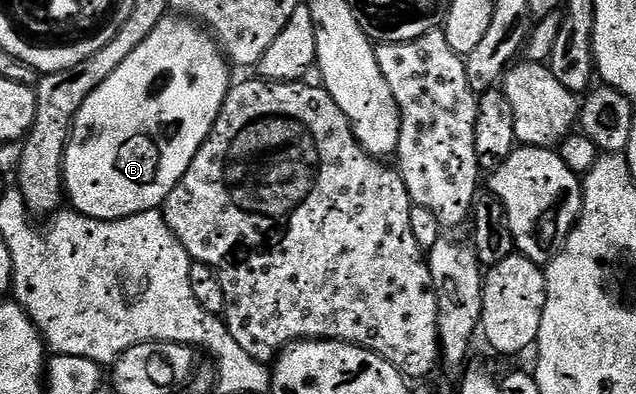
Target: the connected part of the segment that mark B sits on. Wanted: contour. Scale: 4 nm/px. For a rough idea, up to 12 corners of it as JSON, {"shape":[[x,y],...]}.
{"shape":[[194,18],[162,19],[73,121],[85,217],[162,208],[233,86]]}

